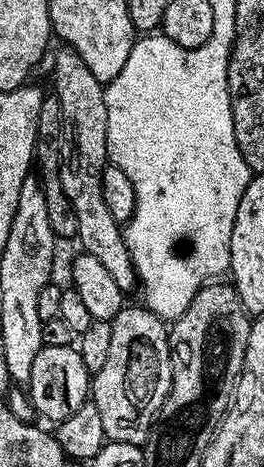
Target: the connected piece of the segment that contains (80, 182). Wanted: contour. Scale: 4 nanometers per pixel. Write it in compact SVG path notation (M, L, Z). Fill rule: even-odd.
M65 47L59 48L59 53L54 57L54 89L53 96L57 97L60 103L60 111L62 112L62 143L58 146L58 174L60 175L60 187L64 187L64 195L68 195L68 203L72 203L72 211L76 211L76 227L78 228L77 244L80 243L81 252L92 255L92 259L99 261L103 267L112 274L112 280L116 282L116 287L120 287L124 291L130 291L138 285L138 273L134 269L134 264L130 258L130 252L126 246L126 235L123 226L116 219L112 219L112 214L108 212L108 206L104 203L104 191L100 191L100 183L102 176L108 164L108 154L106 151L106 132L108 131L108 107L106 106L106 90L103 82L96 79L96 75L92 75L92 71L88 71L88 67L84 67L84 59L80 59L80 55L76 55L76 51Z

